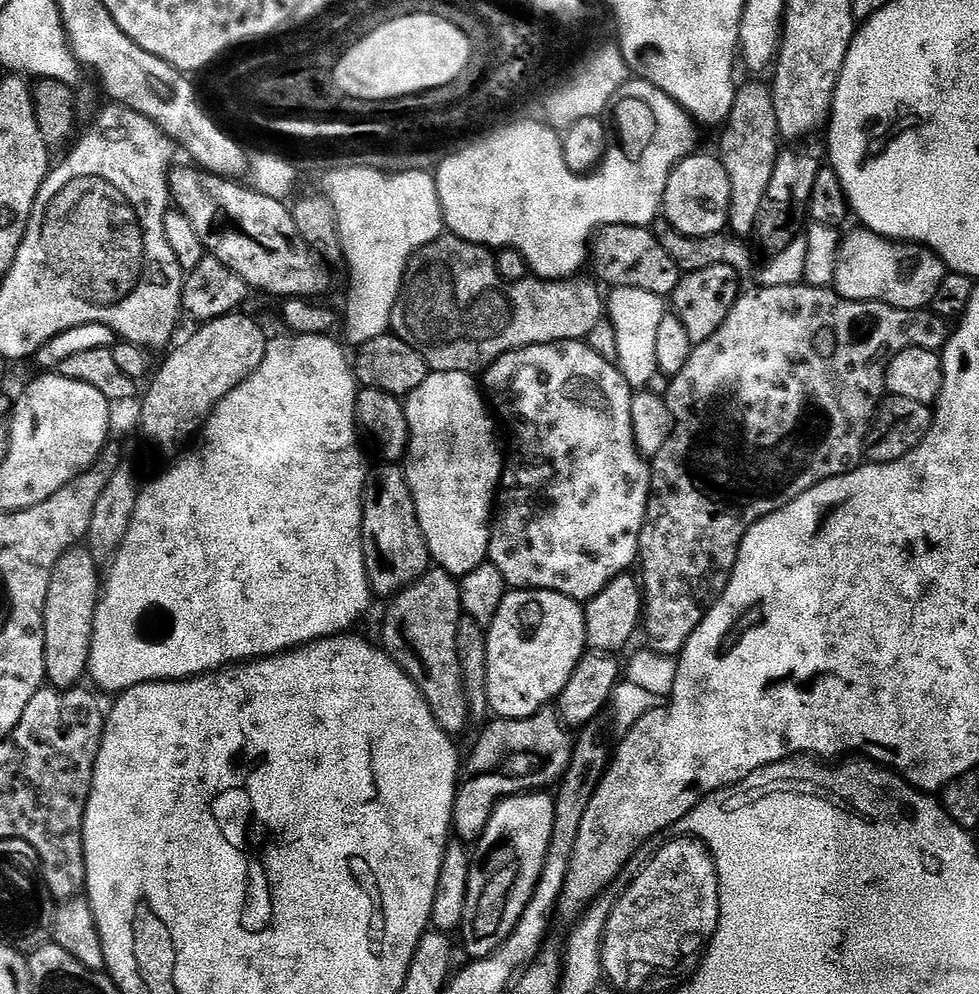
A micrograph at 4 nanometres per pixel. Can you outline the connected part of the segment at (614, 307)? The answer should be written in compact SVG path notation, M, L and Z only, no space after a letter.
M612 288L606 296L606 319L614 326L618 336L618 358L615 363L633 390L644 390L652 379L657 379L656 335L666 314L665 297L650 294L650 290Z

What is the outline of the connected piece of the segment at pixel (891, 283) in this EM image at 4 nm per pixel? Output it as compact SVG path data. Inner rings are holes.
M859 231L845 235L840 241L838 262L832 279L834 291L847 300L877 300L906 310L927 309L946 275L942 261L919 244L889 241Z

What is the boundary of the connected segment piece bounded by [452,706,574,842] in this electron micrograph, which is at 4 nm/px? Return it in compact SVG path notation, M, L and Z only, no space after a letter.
M555 707L539 708L530 718L493 721L472 750L477 756L477 772L456 789L452 827L464 842L479 840L500 801L522 792L547 789L547 784L555 785L572 761L574 736Z

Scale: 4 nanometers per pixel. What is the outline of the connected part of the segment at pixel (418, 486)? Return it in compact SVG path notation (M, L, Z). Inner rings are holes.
M429 371L426 382L422 382L418 390L406 397L404 406L408 419L406 471L416 517L428 543L429 557L457 578L470 574L470 570L488 560L494 505L506 463L505 457L500 457L500 448L496 445L496 428L492 425L493 417L490 415L485 393L477 384L477 377L471 372Z

